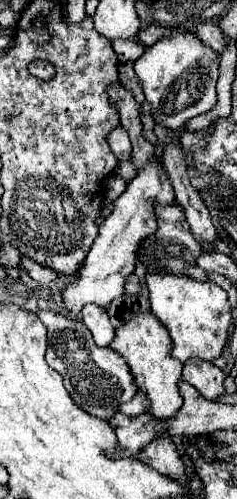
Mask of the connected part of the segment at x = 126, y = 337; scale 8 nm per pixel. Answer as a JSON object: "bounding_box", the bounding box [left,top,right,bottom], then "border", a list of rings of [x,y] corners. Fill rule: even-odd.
{"bounding_box":[109,313,183,419],"border":[[[141,313],[141,317],[133,317],[129,325],[123,325],[115,331],[113,345],[109,345],[117,355],[125,359],[131,369],[137,391],[147,395],[149,409],[147,413],[157,419],[171,419],[183,405],[183,399],[177,389],[177,381],[181,377],[181,361],[173,361],[169,357],[169,333],[157,325],[157,319],[151,313]]]}

